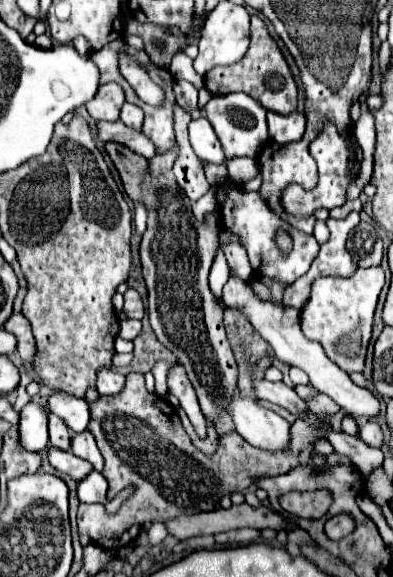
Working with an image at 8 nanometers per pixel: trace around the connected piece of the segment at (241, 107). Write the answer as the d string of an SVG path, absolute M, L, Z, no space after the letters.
M228 93L228 95L214 95L202 113L210 125L214 127L226 161L236 159L236 157L258 157L262 147L269 143L268 127L266 127L266 109L258 105L250 95L246 93Z

